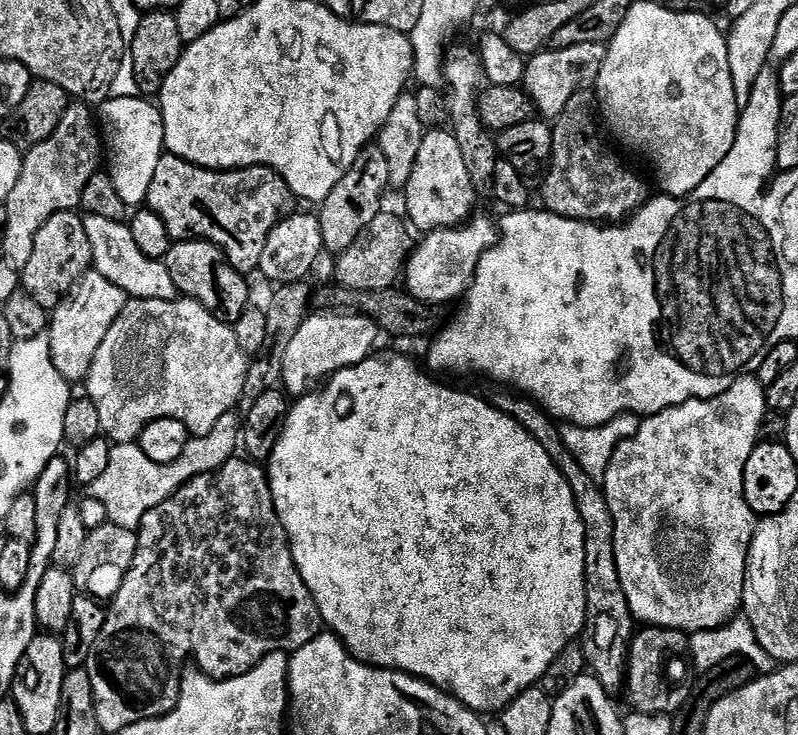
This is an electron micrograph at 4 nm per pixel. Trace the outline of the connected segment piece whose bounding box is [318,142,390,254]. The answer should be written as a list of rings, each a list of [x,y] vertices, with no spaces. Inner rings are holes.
[[[379,143],[366,145],[358,158],[354,158],[354,166],[350,166],[342,182],[338,182],[334,190],[330,190],[330,198],[326,198],[323,204],[319,205],[322,242],[329,253],[345,252],[356,241],[358,234],[362,234],[362,230],[366,230],[366,226],[374,222],[374,218],[385,207],[384,191],[389,191],[389,178],[386,158],[382,155]]]

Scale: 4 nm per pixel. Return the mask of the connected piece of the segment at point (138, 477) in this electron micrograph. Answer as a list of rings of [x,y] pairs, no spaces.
[[[235,411],[222,414],[210,434],[192,436],[186,450],[182,450],[182,458],[169,464],[150,462],[150,458],[142,454],[139,443],[117,444],[112,448],[107,469],[90,487],[91,499],[106,506],[106,514],[111,523],[123,528],[139,529],[142,518],[146,518],[150,510],[166,502],[180,487],[194,478],[218,470],[226,461],[237,455],[241,444],[242,420]]]

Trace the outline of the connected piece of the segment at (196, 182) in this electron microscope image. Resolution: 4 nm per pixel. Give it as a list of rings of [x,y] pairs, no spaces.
[[[165,154],[158,162],[158,170],[154,170],[146,204],[166,222],[173,241],[209,240],[224,251],[234,270],[251,274],[259,269],[270,230],[289,215],[294,197],[272,168],[217,170]]]

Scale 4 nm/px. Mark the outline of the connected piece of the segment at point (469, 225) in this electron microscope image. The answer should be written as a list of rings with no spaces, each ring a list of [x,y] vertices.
[[[476,214],[459,228],[439,228],[437,232],[429,232],[422,239],[421,244],[415,247],[413,254],[405,267],[404,283],[407,291],[415,297],[431,306],[438,304],[448,304],[451,300],[459,301],[467,293],[468,287],[472,284],[472,279],[476,277],[478,262],[492,249],[498,239],[498,224],[495,219],[488,216]]]

